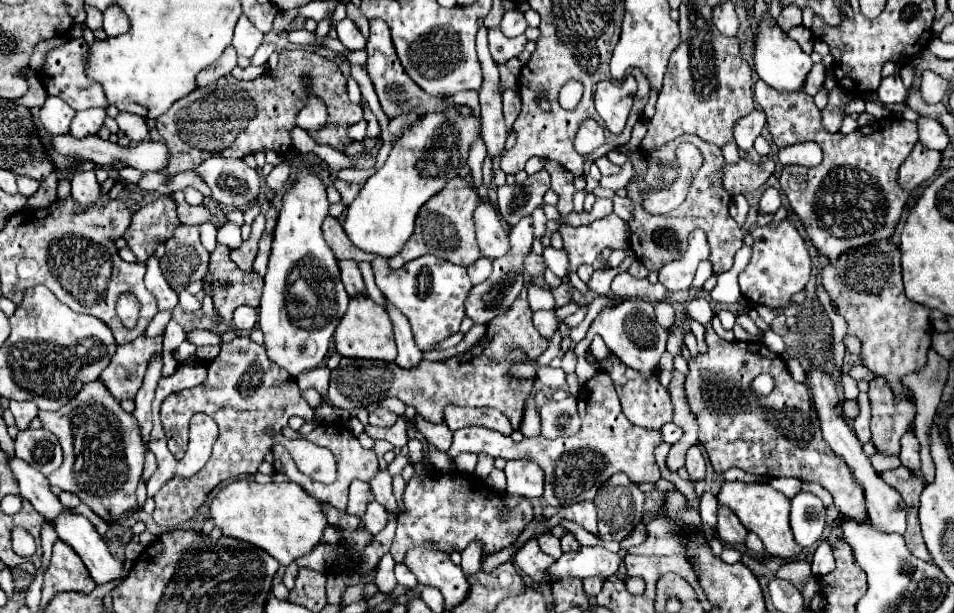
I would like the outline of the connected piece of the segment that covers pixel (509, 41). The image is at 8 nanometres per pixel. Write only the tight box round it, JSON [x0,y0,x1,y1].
[489,28,527,64]

